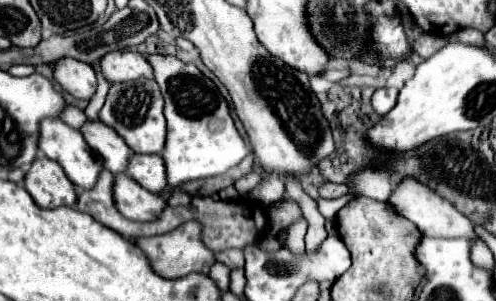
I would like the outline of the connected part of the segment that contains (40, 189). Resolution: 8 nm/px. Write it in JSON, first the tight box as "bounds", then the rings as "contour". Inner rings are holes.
{"bounds":[25,156,77,210],"contour":[[[39,156],[31,164],[25,176],[25,188],[39,208],[53,210],[59,206],[77,204],[75,186],[69,182],[69,178],[65,178],[63,168],[57,162],[51,162],[49,158],[43,156]]]}

